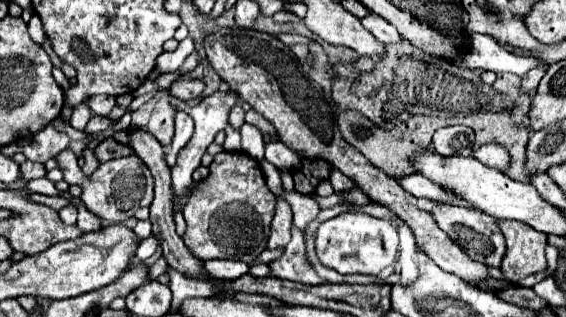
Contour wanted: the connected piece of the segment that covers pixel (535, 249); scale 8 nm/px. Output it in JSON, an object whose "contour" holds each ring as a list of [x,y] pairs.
{"contour":[[[508,219],[498,221],[498,225],[506,239],[506,259],[500,267],[506,279],[522,279],[548,269],[544,257],[546,235],[526,227],[526,223],[514,223]]]}

